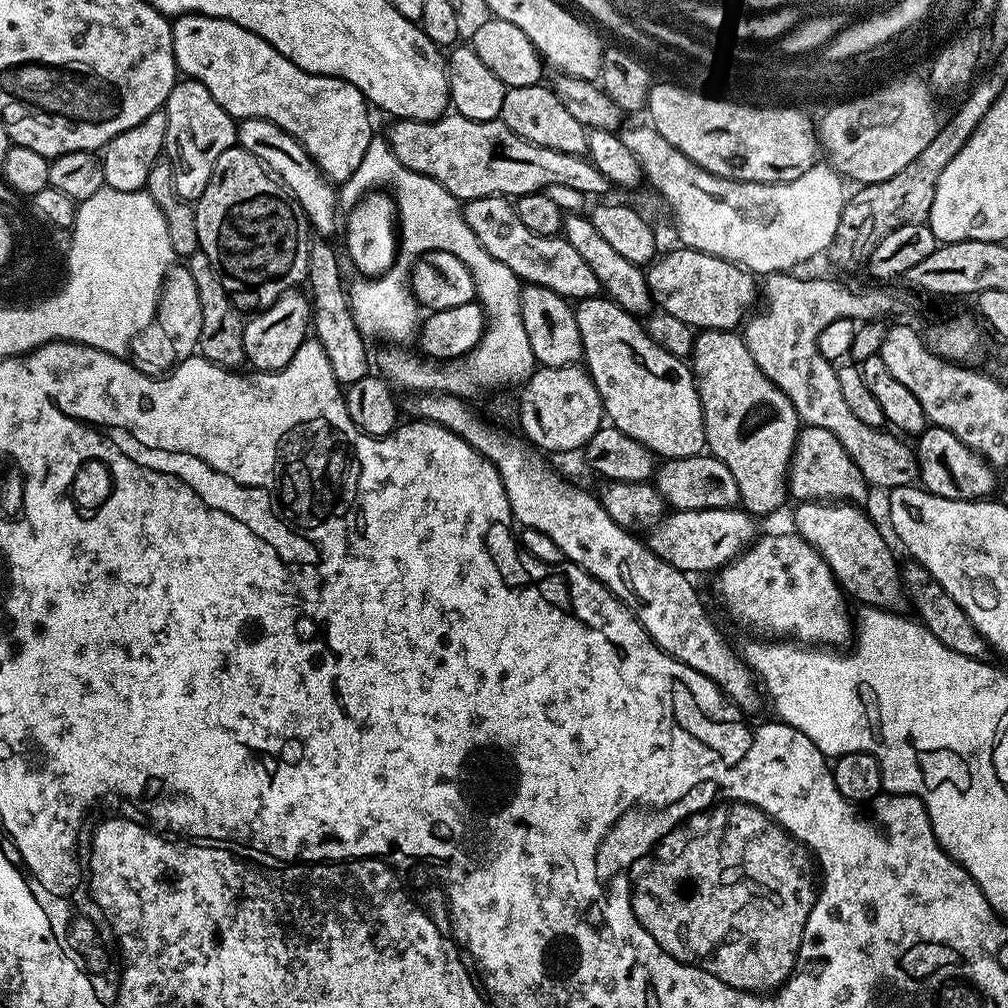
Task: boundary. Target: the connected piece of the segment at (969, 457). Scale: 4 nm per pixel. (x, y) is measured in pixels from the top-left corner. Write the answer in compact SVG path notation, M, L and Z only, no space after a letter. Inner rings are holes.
M935 426L925 428L915 441L914 451L920 467L919 483L928 492L951 500L982 500L995 493L992 491L996 488L997 473L992 465L950 430Z

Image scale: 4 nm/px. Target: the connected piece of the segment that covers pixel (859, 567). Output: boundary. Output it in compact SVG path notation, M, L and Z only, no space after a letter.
M809 500L795 505L796 513L792 516L791 527L795 535L810 542L822 554L822 558L830 566L837 582L849 597L857 596L861 605L869 608L887 608L889 610L899 609L900 603L905 603L906 593L902 587L902 568L896 565L896 556L888 545L886 537L880 533L880 528L867 516L863 507L849 504L847 502L825 502L823 500Z

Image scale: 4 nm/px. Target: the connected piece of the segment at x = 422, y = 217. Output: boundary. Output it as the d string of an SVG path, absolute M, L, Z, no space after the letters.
M374 138L366 150L366 158L362 158L362 166L354 170L349 180L343 181L338 188L338 200L341 205L356 204L369 190L380 190L387 186L396 201L398 213L398 255L395 264L387 269L385 276L377 280L360 278L350 288L350 303L354 322L365 338L372 336L376 342L387 342L392 346L404 346L408 339L419 333L422 323L422 306L412 295L410 273L413 264L428 252L449 252L462 262L474 274L477 293L484 298L512 298L522 287L520 277L510 270L498 258L493 258L486 251L486 246L478 242L474 230L470 228L464 217L461 201L455 200L437 180L426 174L418 174L398 162L394 150L390 150L387 139Z

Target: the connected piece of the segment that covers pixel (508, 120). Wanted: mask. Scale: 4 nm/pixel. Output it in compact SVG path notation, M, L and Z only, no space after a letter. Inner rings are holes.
M543 83L507 89L502 98L502 110L498 119L510 126L514 134L526 138L531 144L575 156L583 156L588 151L589 129L585 128L582 122L578 122L578 118L574 118L574 114L570 114L570 110L562 106L551 87Z

